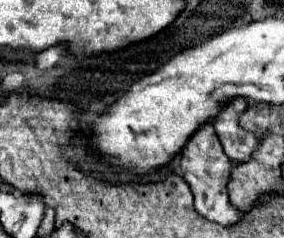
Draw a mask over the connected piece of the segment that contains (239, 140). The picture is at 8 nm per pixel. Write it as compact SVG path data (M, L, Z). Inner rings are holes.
M233 98L227 102L227 106L221 108L221 112L213 120L213 128L225 148L225 154L231 158L231 162L247 162L257 146L255 134L243 130L237 122L239 114L247 108L247 102L243 98Z

